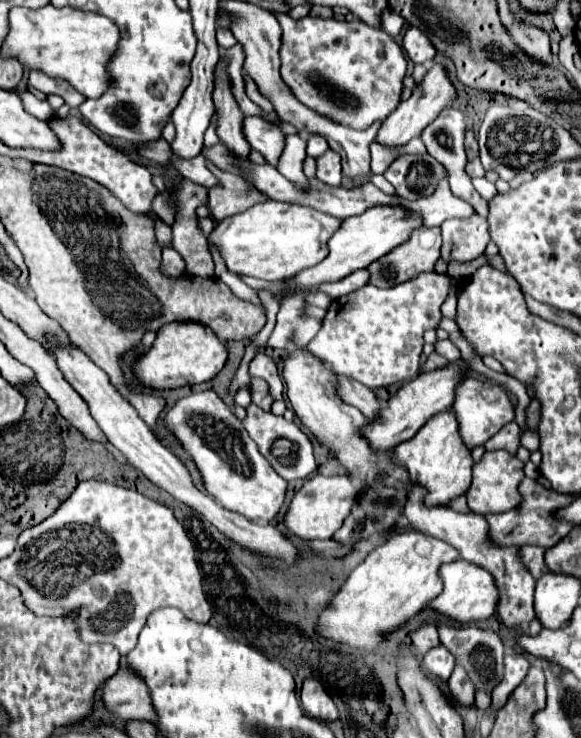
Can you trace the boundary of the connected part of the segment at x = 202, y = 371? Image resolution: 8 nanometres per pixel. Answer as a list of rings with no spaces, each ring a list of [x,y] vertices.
[[[173,322],[165,324],[155,338],[151,350],[141,356],[135,364],[137,376],[145,386],[167,390],[167,388],[181,388],[187,384],[201,384],[215,378],[227,362],[227,348],[225,344],[209,330],[197,322]]]

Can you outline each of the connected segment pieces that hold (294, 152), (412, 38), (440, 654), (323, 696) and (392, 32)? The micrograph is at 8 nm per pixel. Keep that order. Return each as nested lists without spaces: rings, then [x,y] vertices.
[[[295,134],[295,136],[287,136],[285,140],[285,150],[279,158],[279,164],[277,164],[277,170],[287,178],[291,180],[293,184],[299,184],[303,188],[303,182],[307,182],[303,170],[301,170],[301,164],[305,160],[305,146],[307,142]]]
[[[415,26],[407,28],[405,36],[403,36],[403,48],[407,52],[407,56],[415,62],[415,64],[423,64],[423,62],[429,62],[433,60],[435,56],[435,48],[433,44],[429,42],[429,38],[417,30]]]
[[[439,644],[439,646],[435,646],[433,650],[429,650],[429,652],[423,656],[423,666],[425,666],[425,670],[427,670],[433,678],[445,682],[445,680],[449,680],[449,676],[451,676],[451,672],[453,672],[455,658],[453,658],[453,654],[449,654],[449,650],[445,650],[445,646]]]
[[[305,680],[303,688],[301,688],[301,706],[303,710],[311,716],[317,718],[321,722],[333,722],[337,720],[337,708],[333,704],[333,700],[329,698],[329,694],[325,692],[325,688],[321,686],[321,682],[317,680]]]
[[[383,10],[381,14],[381,28],[389,34],[389,36],[397,36],[403,28],[403,18],[393,12],[393,10]]]

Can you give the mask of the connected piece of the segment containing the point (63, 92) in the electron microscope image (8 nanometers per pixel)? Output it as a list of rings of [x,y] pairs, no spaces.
[[[31,70],[29,84],[45,94],[59,94],[70,108],[77,108],[86,99],[77,90],[73,90],[73,86],[69,86],[69,82],[61,82],[61,78],[49,78],[47,74],[41,74],[39,70]]]

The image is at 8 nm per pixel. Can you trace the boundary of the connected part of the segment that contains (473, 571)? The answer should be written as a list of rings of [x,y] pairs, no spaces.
[[[455,560],[455,562],[441,566],[441,578],[443,578],[445,588],[433,602],[427,604],[429,608],[433,608],[435,612],[449,616],[457,622],[477,622],[477,620],[485,620],[493,614],[497,600],[499,600],[499,590],[495,586],[493,576],[485,568],[481,568],[473,562]]]

